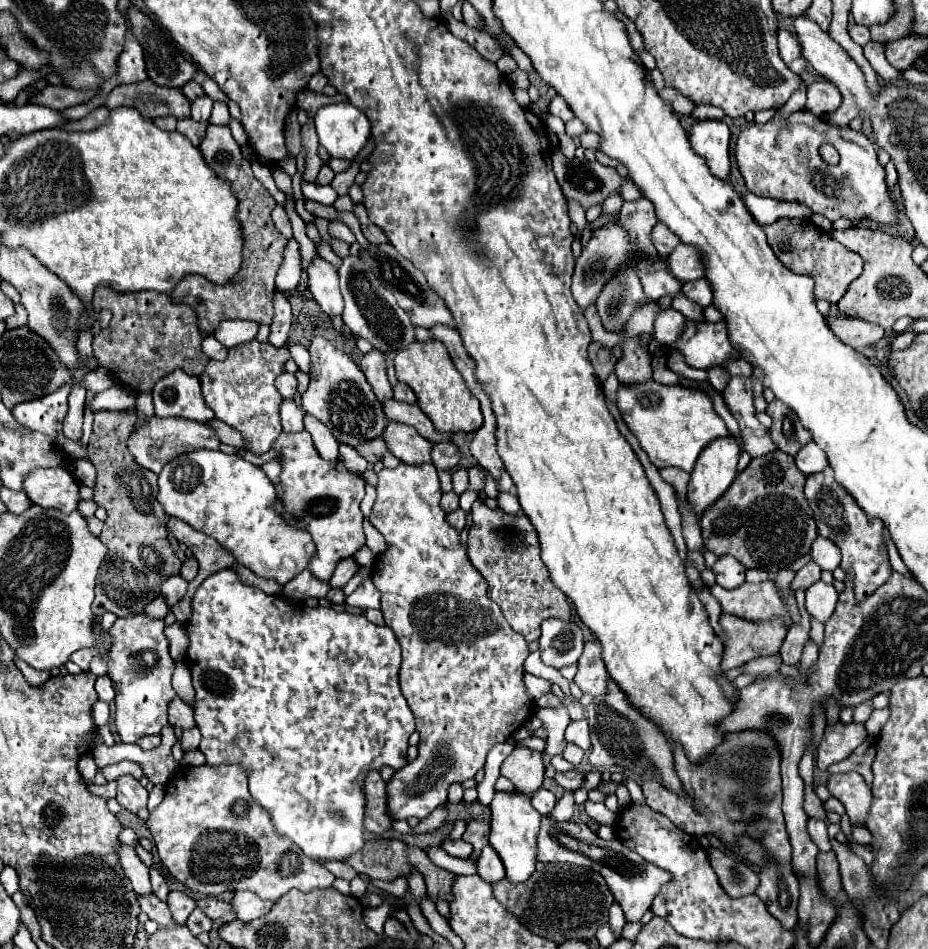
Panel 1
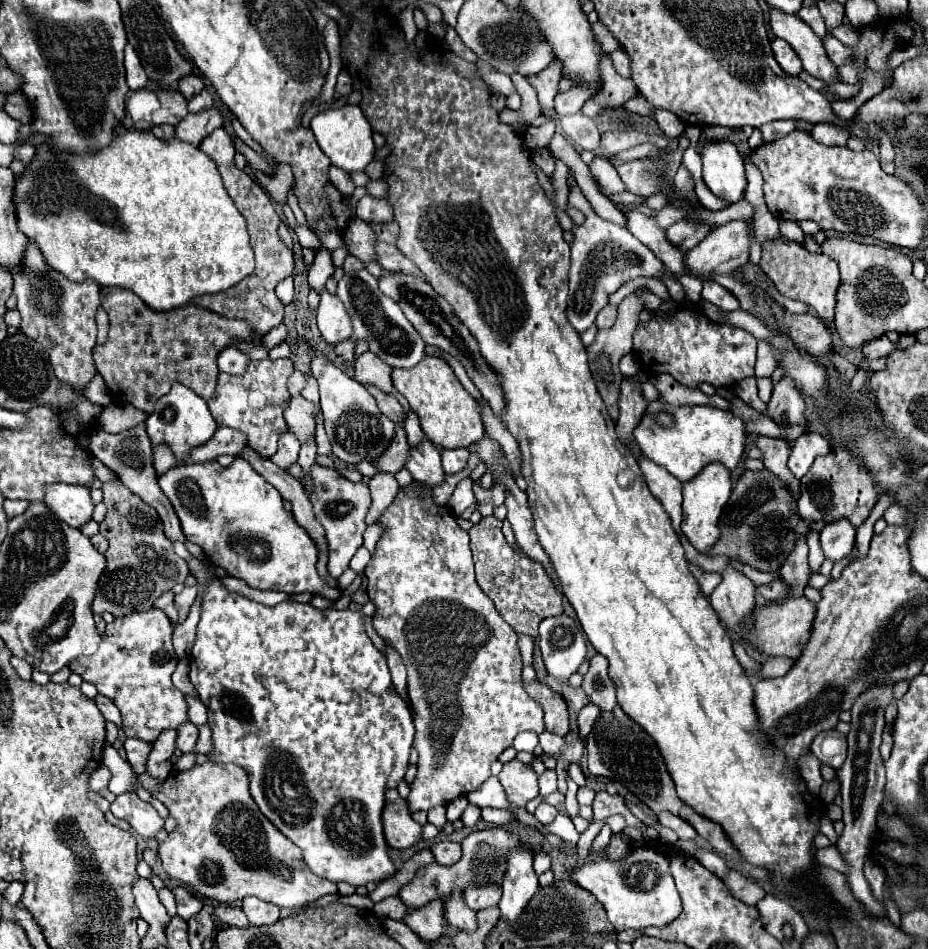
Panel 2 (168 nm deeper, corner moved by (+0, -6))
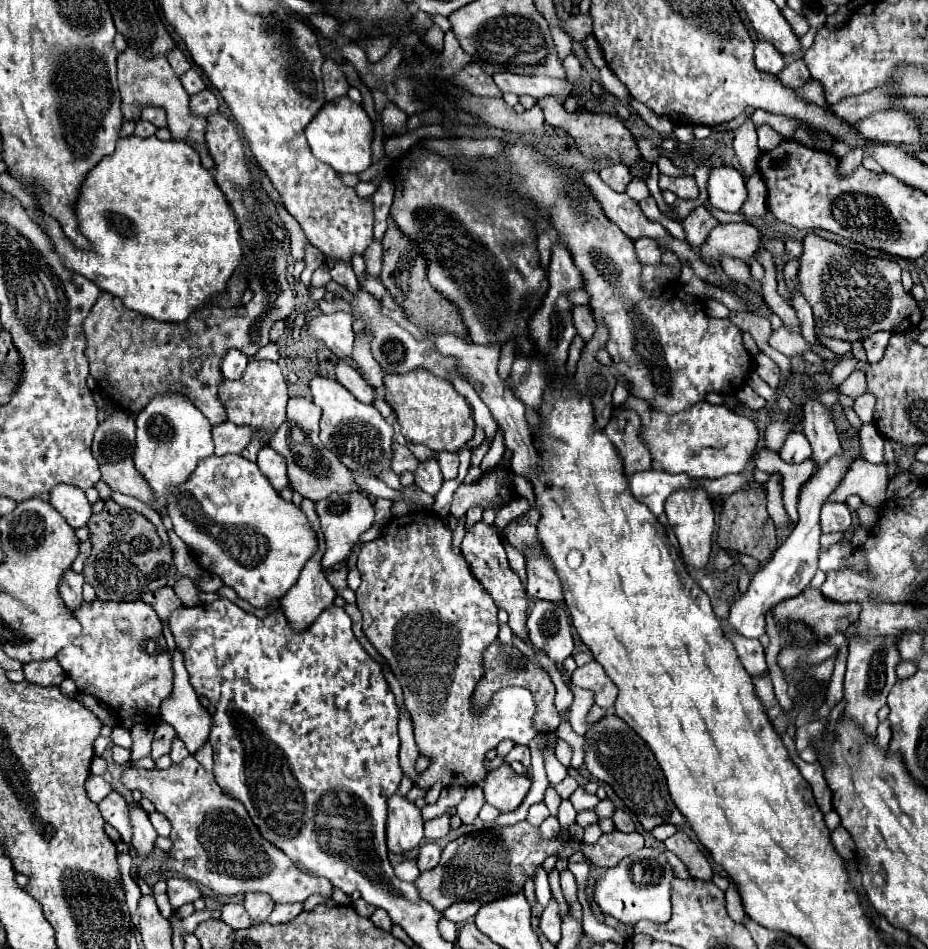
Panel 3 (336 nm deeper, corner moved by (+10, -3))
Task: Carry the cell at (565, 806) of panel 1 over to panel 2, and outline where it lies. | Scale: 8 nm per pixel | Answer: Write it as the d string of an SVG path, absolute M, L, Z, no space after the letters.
M543 850L537 852L535 854L535 872L541 876L545 870L549 870L549 866L551 866L551 856L545 854Z

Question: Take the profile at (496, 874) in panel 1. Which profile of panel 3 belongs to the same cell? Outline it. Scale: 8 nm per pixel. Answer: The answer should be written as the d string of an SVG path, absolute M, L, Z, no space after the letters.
M457 901L455 905L447 907L447 909L443 911L443 915L445 915L449 921L453 921L453 923L465 923L467 919L475 917L475 913L479 911L479 907L481 907L479 901Z

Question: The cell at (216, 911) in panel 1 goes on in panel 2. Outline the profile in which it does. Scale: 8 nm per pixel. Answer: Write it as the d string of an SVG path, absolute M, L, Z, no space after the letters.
M221 904L221 906L213 908L213 912L215 912L225 924L229 924L229 926L239 926L239 928L247 928L247 926L249 926L249 920L247 920L243 908L239 908L239 906L225 906L225 904Z

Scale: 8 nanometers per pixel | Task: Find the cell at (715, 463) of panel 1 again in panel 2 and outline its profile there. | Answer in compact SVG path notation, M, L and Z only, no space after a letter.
M709 464L701 474L697 474L693 480L683 484L683 522L681 530L689 538L689 542L701 552L709 552L713 544L719 540L719 516L723 512L723 506L727 504L731 496L731 472L721 464Z

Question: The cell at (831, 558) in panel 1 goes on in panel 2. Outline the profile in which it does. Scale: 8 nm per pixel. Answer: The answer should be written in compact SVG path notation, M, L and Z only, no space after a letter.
M835 520L821 530L821 548L825 558L837 562L847 556L855 546L855 528L849 520Z

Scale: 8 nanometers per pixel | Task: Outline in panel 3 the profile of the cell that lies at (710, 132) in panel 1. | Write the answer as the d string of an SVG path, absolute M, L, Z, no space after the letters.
M729 165L713 167L709 171L707 193L709 193L709 203L713 207L721 211L737 213L747 197L743 175L735 167L729 167Z

